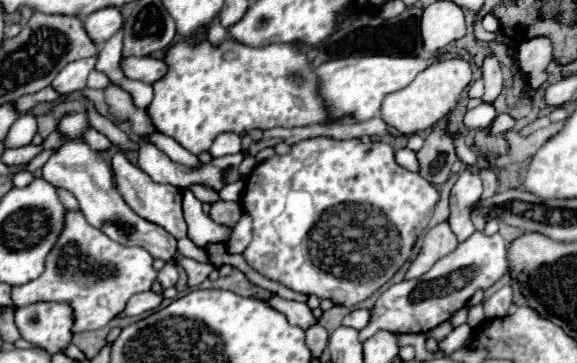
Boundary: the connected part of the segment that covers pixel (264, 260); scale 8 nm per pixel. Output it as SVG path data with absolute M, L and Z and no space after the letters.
M330 137L304 139L300 143L290 145L290 151L286 155L274 155L272 159L258 163L254 167L254 171L248 175L248 179L244 183L244 193L242 193L242 209L252 217L252 241L244 249L242 257L254 271L258 271L260 275L264 275L272 281L282 283L284 287L288 287L292 291L316 295L320 299L330 299L336 305L352 307L352 305L368 299L372 293L376 293L404 265L404 261L412 253L418 233L426 229L426 225L434 213L434 205L438 203L438 197L440 195L438 195L436 187L430 181L426 181L420 173L412 173L412 171L400 167L394 159L394 149L382 141L372 141L372 143L364 145L360 139L346 139L346 141L330 139Z

